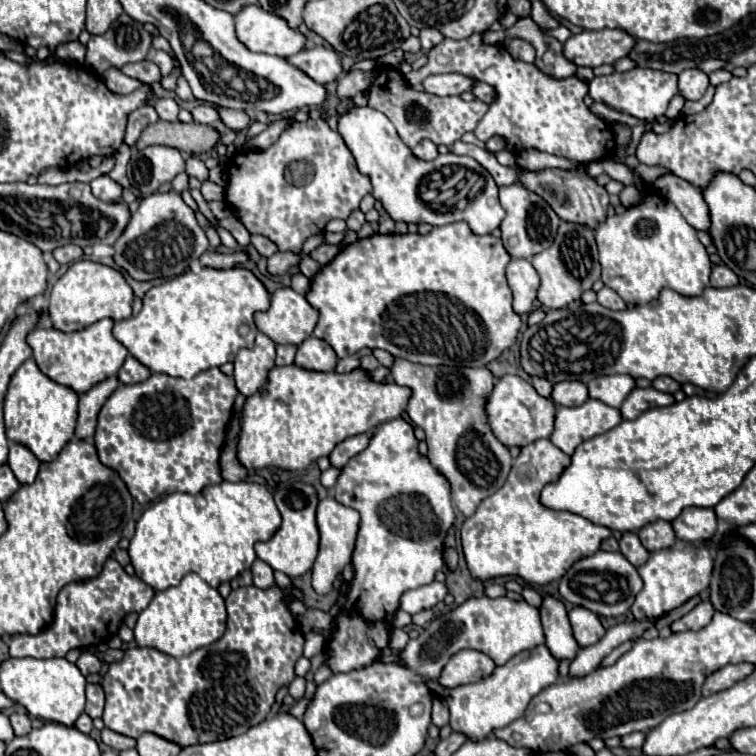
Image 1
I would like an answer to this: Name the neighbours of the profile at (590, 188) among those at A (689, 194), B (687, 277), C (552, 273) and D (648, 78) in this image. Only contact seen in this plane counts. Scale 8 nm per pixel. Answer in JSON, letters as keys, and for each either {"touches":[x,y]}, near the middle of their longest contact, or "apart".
{"A":"apart","B":{"touches":[601,223]},"C":{"touches":[578,223]},"D":"apart"}

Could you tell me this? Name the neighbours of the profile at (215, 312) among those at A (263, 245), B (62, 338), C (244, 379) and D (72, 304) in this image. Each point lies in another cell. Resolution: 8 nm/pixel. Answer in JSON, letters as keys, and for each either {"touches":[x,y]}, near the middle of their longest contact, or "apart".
{"A":"apart","B":{"touches":[119,340]},"C":{"touches":[246,347]},"D":{"touches":[123,319]}}

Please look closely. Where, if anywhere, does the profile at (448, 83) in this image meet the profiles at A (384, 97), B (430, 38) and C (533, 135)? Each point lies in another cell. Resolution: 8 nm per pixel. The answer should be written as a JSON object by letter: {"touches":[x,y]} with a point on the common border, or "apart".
{"A":{"touches":[441,95]},"B":"apart","C":{"touches":[451,71]}}

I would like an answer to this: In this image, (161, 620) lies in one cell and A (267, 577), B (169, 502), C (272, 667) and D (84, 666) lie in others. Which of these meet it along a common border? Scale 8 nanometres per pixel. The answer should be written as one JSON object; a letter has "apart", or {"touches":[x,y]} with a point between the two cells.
{"A":"apart","B":{"touches":[183,576]},"C":{"touches":[196,649]},"D":"apart"}

